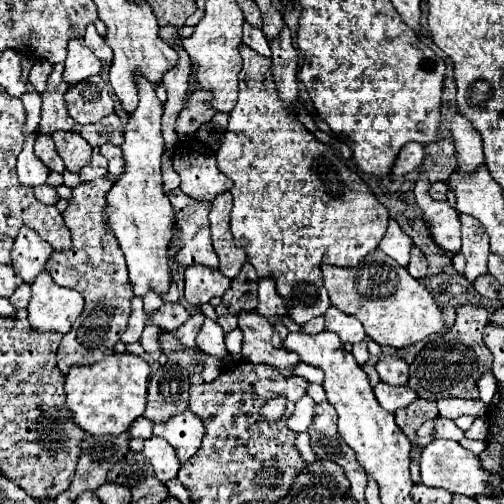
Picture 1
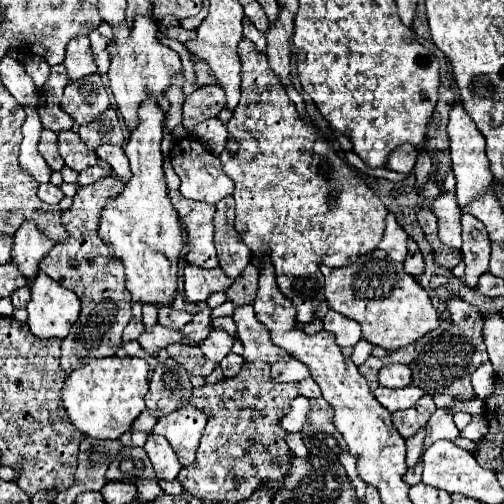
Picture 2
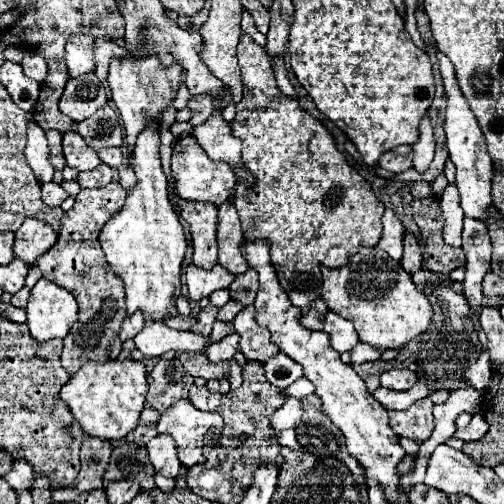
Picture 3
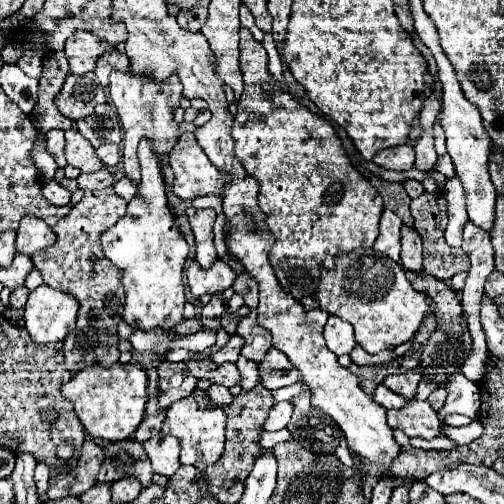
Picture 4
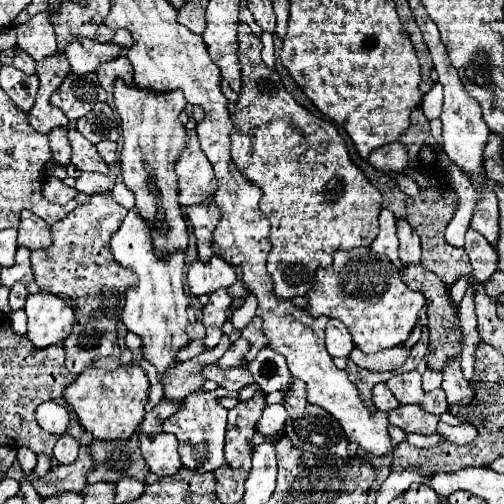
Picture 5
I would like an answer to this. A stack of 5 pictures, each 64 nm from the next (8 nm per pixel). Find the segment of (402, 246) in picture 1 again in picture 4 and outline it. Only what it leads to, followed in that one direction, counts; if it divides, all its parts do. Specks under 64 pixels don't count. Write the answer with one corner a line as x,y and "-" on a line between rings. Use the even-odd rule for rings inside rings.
384,210
380,218
380,236
374,242
374,250
384,252
396,262
400,260
400,226
402,220
392,210

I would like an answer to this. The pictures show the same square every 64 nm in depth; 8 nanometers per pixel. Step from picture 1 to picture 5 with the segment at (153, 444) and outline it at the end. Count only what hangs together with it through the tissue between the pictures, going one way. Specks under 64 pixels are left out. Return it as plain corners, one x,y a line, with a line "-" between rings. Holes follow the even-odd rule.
138,434
140,452
156,476
172,476
182,468
178,454
178,440
172,434

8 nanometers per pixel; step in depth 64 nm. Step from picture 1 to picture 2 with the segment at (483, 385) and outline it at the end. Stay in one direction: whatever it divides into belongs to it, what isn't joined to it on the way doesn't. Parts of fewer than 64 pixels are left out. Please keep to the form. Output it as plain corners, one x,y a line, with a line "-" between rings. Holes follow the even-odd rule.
484,360
476,368
476,372
472,372
472,388
474,388
474,394
480,400
486,400
492,394
492,388
494,388
494,370
492,370
492,364
488,360

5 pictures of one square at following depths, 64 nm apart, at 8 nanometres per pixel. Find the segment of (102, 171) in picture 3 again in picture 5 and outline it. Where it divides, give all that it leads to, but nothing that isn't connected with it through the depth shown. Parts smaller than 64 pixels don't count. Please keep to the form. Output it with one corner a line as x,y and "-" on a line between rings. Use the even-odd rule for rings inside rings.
82,172
82,176
76,182
76,190
84,194
102,194
112,188
112,178
110,176
100,176
100,174
88,174

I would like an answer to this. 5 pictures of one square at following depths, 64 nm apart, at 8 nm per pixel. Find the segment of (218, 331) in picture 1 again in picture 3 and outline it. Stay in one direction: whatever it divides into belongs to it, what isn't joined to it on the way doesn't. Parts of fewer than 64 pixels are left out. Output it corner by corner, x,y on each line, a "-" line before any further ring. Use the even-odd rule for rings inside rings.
230,334
226,336
224,340
220,342
212,342
208,348
206,348
206,356
212,360
212,362
226,362
226,360
232,360
234,354
238,352
238,342
240,342
240,336

